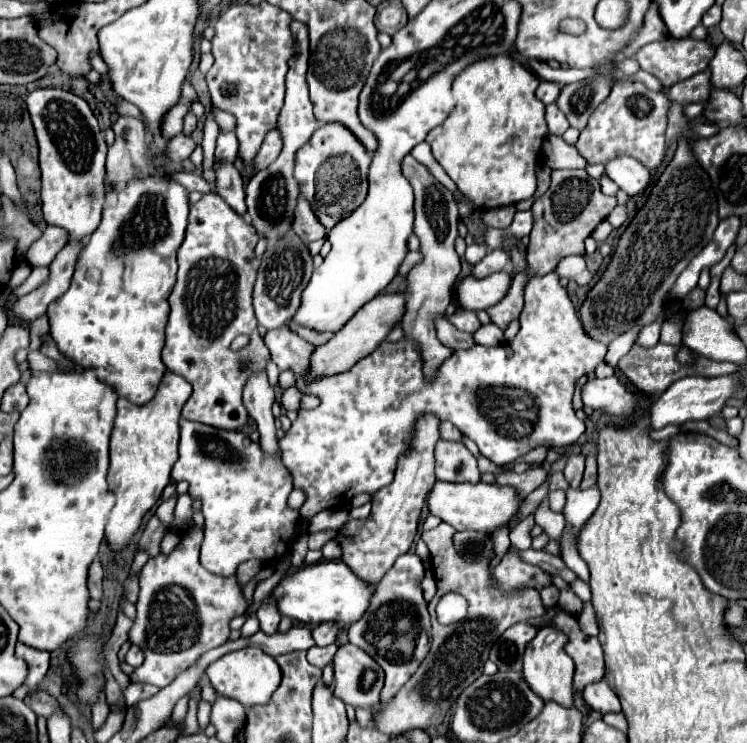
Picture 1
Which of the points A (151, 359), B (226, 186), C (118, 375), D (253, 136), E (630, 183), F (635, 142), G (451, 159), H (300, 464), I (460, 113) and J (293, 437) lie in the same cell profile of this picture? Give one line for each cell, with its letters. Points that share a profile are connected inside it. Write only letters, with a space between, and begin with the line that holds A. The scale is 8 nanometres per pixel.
A C
B
D
E
F
G I
H J

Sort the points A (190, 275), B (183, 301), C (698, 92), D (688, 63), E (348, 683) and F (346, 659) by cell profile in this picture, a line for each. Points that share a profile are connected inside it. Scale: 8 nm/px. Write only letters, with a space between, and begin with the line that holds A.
A B
C
D
E F

